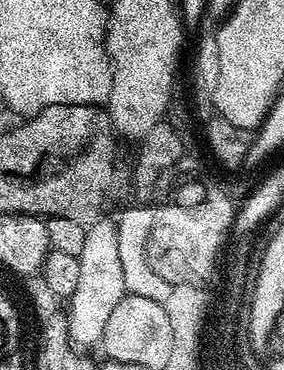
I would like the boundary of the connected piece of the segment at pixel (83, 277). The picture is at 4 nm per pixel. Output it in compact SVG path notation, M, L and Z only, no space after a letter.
M111 218L98 219L87 228L86 245L82 245L82 253L78 258L80 261L78 285L74 288L72 298L67 300L66 318L72 342L77 348L89 349L88 347L95 348L99 344L111 311L126 294L122 281L122 257L118 249L118 233Z

